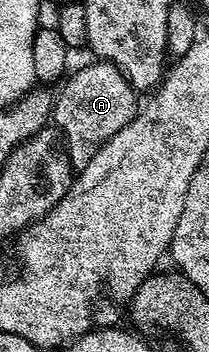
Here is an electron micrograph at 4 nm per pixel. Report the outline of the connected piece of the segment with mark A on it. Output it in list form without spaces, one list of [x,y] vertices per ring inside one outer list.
[[[91,61],[88,67],[81,68],[76,75],[68,74],[59,89],[55,95],[53,123],[56,123],[54,126],[61,136],[62,146],[67,152],[72,168],[81,169],[89,165],[89,161],[93,161],[96,153],[117,132],[134,121],[137,92],[131,82],[123,76],[121,69],[102,61]]]

